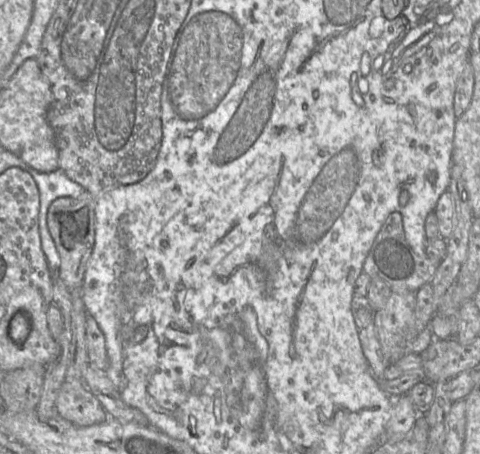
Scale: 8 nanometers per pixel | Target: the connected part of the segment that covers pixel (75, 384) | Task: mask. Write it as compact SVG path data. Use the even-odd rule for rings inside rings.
M83 380L64 381L55 401L55 410L78 427L105 422L109 415Z

